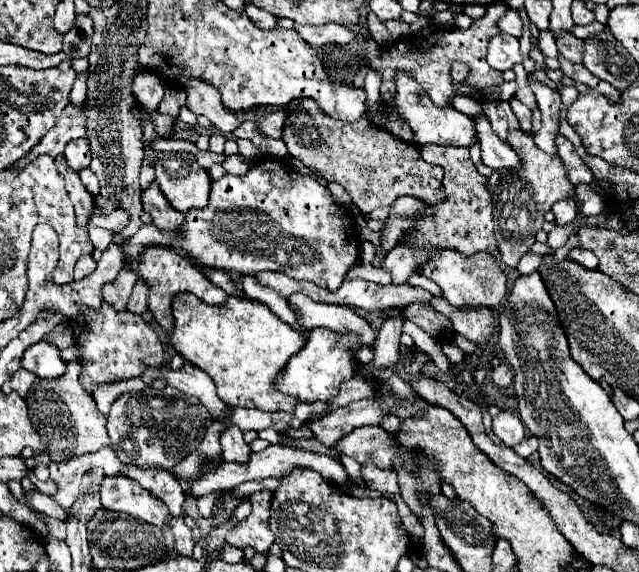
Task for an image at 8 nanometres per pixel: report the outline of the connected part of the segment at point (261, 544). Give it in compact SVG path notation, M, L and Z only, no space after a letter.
M260 490L248 496L252 504L252 512L240 520L226 536L226 542L236 548L254 548L260 554L268 554L270 546L274 544L274 534L268 526L270 520L270 498L274 494L270 490Z

